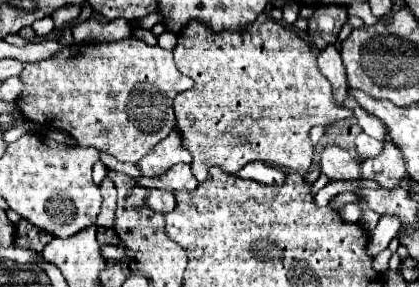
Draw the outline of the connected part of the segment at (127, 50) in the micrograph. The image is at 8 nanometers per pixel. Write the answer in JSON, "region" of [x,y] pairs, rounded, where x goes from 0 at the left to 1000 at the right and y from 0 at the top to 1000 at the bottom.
{"region":[[[322,129],[232,157],[160,157],[117,206],[60,220],[45,268],[55,282],[55,317],[41,338],[41,373],[64,422],[146,449],[165,463],[189,512],[227,512],[260,533],[279,561],[317,568],[346,547],[384,484],[413,456],[413,345],[422,324],[461,303],[461,282],[418,233],[408,178],[360,164]]]}

